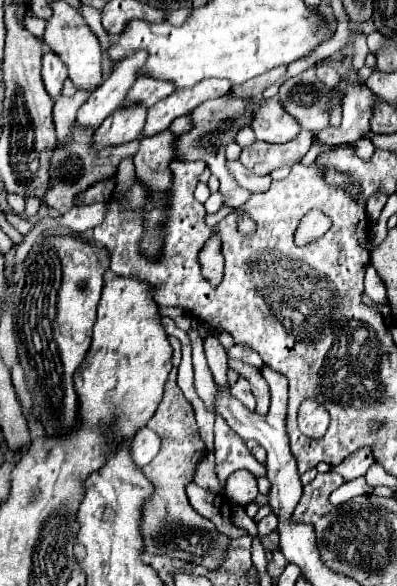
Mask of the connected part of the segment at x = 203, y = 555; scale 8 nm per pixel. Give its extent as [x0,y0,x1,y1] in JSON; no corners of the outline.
[141,337,229,569]

